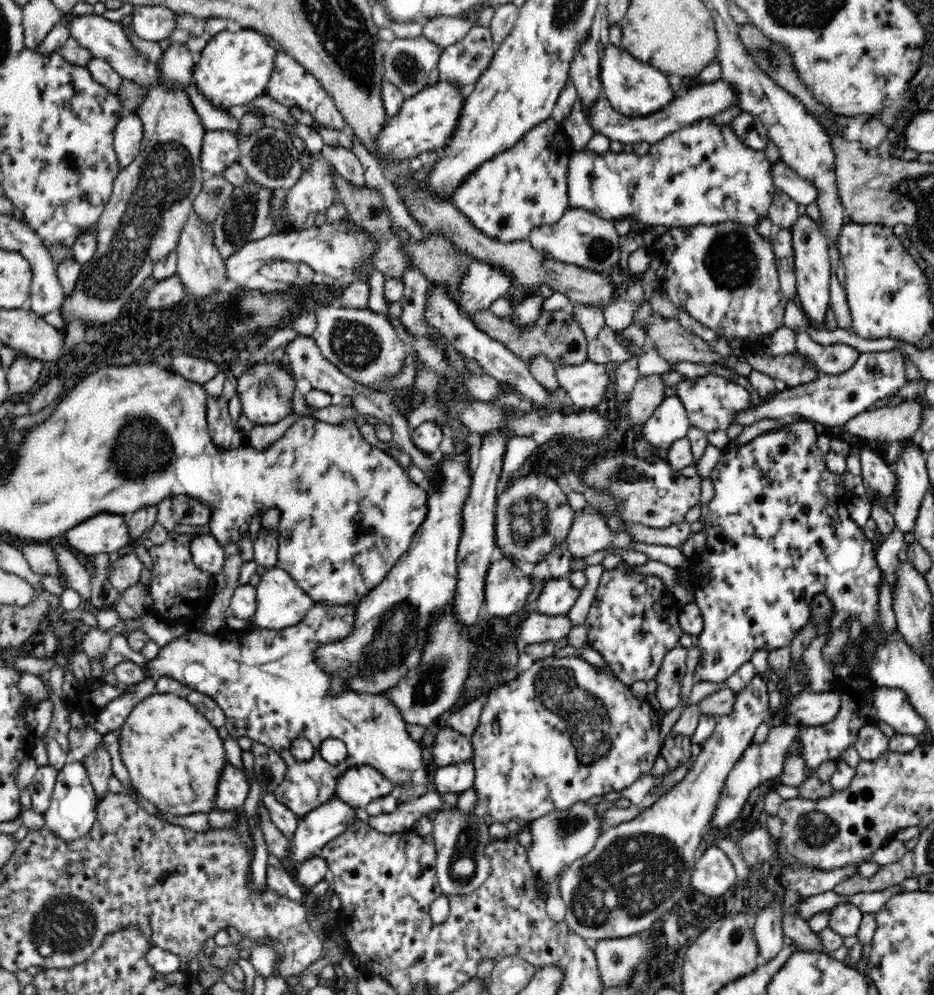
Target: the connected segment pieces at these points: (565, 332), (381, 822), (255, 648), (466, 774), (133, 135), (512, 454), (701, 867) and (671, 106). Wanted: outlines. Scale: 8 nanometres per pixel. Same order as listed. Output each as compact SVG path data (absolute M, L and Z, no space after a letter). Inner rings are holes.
M489 308L476 309L464 315L478 330L505 344L514 354L525 361L537 354L546 355L557 366L578 366L588 360L588 339L571 310L545 310L530 328L515 328L511 317L498 318L490 312Z
M430 791L411 802L400 803L392 812L369 815L367 823L378 832L386 834L410 830L413 822L422 815L432 815L432 810L442 808L437 791Z
M356 605L314 606L299 624L281 630L257 627L252 631L238 631L225 627L216 634L197 630L180 634L161 646L156 658L147 657L143 672L145 675L154 675L154 678L177 680L180 685L184 684L190 690L209 696L223 710L229 737L234 741L248 737L255 743L267 744L282 755L288 770L286 780L278 786L274 796L278 802L296 813L298 818L325 804L335 792L338 776L359 764L368 764L378 770L394 786L395 793L400 789L408 790L414 786L414 776L425 769L422 749L416 741L410 739L406 732L407 725L389 701L389 696L362 694L356 699L345 693L338 698L331 698L326 692L329 676L324 675L324 671L320 671L312 659L312 652L318 643L346 638L346 634L354 628L354 608ZM297 738L306 738L313 744L315 752L310 760L298 761L290 753L290 744ZM327 739L337 739L346 745L346 756L338 764L330 764L320 755L320 744Z
M470 757L447 767L438 767L433 782L438 792L458 794L473 788L474 778L476 778L476 767L473 757Z
M127 112L113 132L113 146L121 169L132 164L141 152L144 138L142 121L135 112Z
M512 435L506 444L504 460L502 466L502 475L500 476L498 490L503 491L508 483L514 479L516 472L520 470L522 463L532 454L539 444L534 441L532 435Z
M718 845L707 848L695 860L695 870L691 876L696 890L710 898L720 898L735 886L737 876L732 860Z
M718 79L711 83L698 84L686 89L682 96L674 97L662 110L650 113L646 117L626 117L617 112L606 98L600 98L591 109L588 121L594 133L606 135L609 139L618 141L622 144L647 143L652 146L670 137L685 127L701 122L702 120L712 119L717 114L722 114L731 108L738 108L738 91L734 85Z

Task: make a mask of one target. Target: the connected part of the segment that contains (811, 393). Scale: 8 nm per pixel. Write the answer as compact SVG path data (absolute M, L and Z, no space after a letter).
M899 349L863 352L848 372L838 375L820 373L817 379L806 384L787 386L764 400L756 401L747 409L736 411L731 418L731 423L743 429L760 420L782 421L799 417L818 422L834 430L834 427L842 427L857 414L870 409L877 400L897 395L910 382L910 378L906 375L908 359L908 355Z

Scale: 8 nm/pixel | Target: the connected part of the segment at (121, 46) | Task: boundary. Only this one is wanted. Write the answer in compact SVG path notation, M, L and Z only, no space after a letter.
M72 10L63 12L60 15L60 21L68 28L69 37L74 38L92 56L105 60L121 77L140 83L142 86L148 86L157 79L157 65L148 63L144 58L137 56L137 52L133 51L132 44L123 31L122 23L110 21L101 14L95 15L94 13L83 15L76 13L68 19L70 14Z

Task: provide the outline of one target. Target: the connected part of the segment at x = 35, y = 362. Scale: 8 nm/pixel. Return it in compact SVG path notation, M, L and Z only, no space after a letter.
M18 353L18 360L7 369L7 385L10 394L20 395L31 390L42 370L40 359L28 358Z

